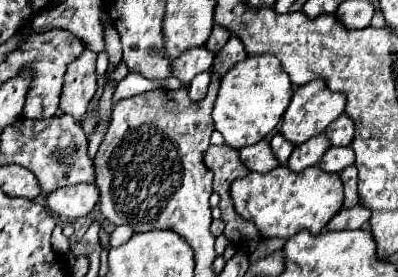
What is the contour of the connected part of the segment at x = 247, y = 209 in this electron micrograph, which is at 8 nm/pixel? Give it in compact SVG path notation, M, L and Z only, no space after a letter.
M260 140L258 144L246 146L240 150L240 160L252 170L248 176L236 180L232 184L232 198L234 198L234 206L236 212L244 218L256 224L256 228L260 230L260 234L266 238L292 238L294 234L298 234L300 230L308 230L310 234L320 234L324 230L324 226L330 222L330 218L334 218L334 214L340 212L342 208L342 198L344 198L344 186L338 174L330 174L324 172L320 166L310 166L302 172L292 172L288 166L280 166L280 162L276 160L270 142L268 140Z

